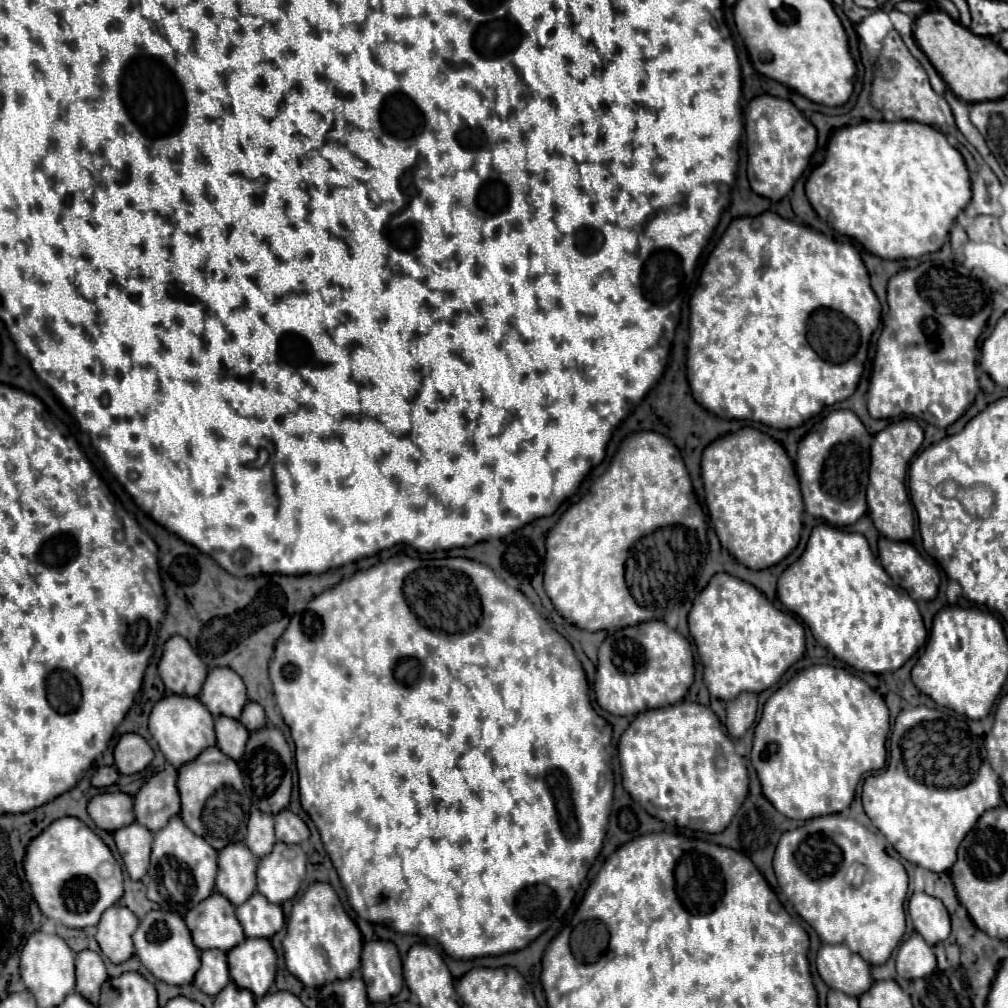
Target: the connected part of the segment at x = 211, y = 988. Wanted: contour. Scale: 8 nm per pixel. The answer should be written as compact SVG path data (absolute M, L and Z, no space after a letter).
M203 951L201 955L201 969L195 975L193 985L199 987L203 993L215 997L227 983L231 981L227 969L227 955L223 951Z

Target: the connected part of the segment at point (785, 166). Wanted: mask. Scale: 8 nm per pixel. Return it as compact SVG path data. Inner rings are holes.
M761 95L755 97L745 109L745 133L749 151L747 177L751 189L757 195L777 203L793 189L795 181L807 169L817 149L817 131L791 101Z

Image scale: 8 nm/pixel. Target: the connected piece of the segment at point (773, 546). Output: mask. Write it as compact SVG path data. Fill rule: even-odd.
M741 429L737 435L717 439L705 449L701 461L701 477L705 485L705 501L711 517L711 525L717 531L721 545L745 567L767 569L781 563L797 545L801 537L803 499L795 467L785 449L759 429Z

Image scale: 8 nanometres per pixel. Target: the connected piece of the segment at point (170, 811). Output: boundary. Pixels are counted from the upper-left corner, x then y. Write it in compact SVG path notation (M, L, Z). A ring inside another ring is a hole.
M161 771L153 775L135 795L135 821L149 831L159 831L181 811L177 773Z

